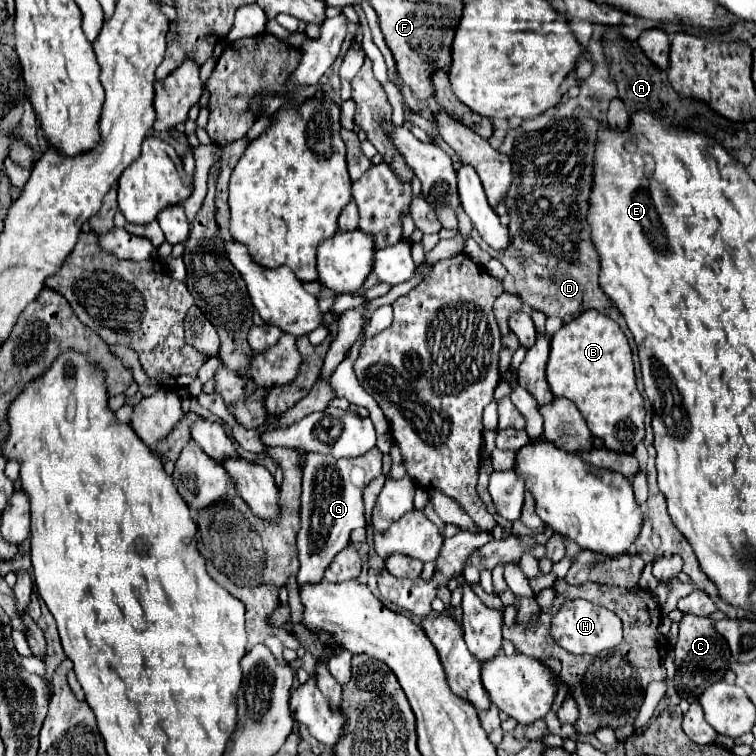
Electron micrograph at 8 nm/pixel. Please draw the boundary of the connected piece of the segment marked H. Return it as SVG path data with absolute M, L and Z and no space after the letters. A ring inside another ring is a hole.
M574 599L566 601L552 617L550 633L558 645L562 645L566 651L574 655L598 655L606 649L616 647L622 641L622 621L606 607L600 607L584 599Z

